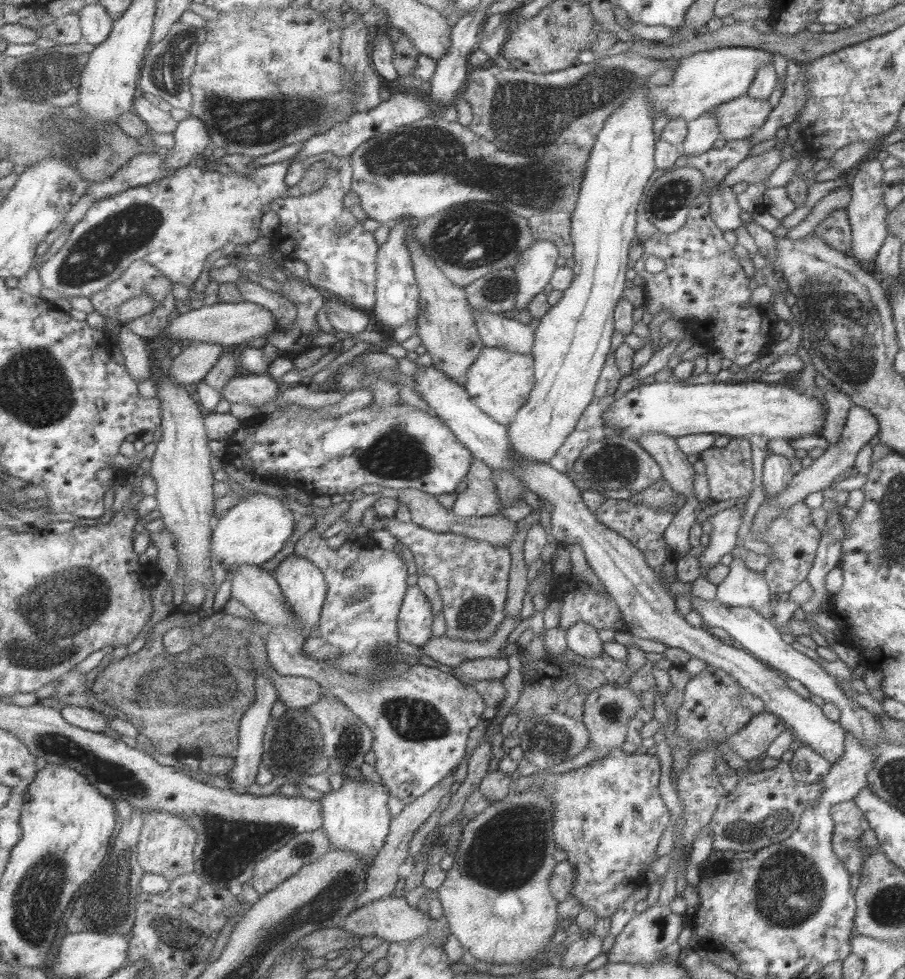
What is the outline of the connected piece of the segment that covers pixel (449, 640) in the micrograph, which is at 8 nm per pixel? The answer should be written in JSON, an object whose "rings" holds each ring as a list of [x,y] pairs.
{"rings":[[[507,615],[505,622],[492,638],[476,642],[458,640],[446,633],[424,644],[422,652],[438,662],[457,667],[470,659],[500,658],[501,651],[508,644],[508,638],[518,628],[519,623],[520,618]]]}

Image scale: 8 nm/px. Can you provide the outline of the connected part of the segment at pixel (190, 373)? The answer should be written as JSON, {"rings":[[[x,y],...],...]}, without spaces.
{"rings":[[[215,343],[185,345],[182,354],[174,361],[174,380],[196,387],[216,368],[224,354],[225,347]]]}

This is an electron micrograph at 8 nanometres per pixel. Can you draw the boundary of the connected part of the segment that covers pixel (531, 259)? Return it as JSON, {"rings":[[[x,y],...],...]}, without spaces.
{"rings":[[[538,241],[522,256],[516,269],[520,288],[519,311],[528,309],[530,302],[553,282],[560,256],[561,251],[551,241]]]}

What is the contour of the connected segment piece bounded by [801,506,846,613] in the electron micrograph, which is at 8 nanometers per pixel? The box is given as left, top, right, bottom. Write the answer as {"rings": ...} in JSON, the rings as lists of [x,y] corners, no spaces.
{"rings":[[[837,506],[836,511],[828,513],[826,526],[817,548],[816,558],[806,578],[814,589],[814,594],[806,603],[801,605],[804,612],[818,613],[826,609],[822,605],[826,604],[825,600],[828,600],[830,596],[826,591],[826,575],[839,564],[842,539],[845,535],[846,524],[842,523],[838,513],[841,507]]]}

